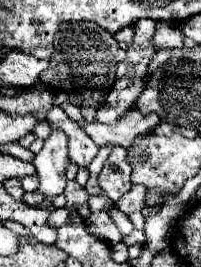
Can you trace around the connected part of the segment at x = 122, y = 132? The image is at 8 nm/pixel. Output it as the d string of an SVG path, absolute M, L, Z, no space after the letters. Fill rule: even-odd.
M127 110L115 124L87 122L83 130L93 138L97 146L105 146L107 142L113 142L123 148L129 148L135 136L147 134L157 124L159 124L159 116L155 116L155 112L151 112L151 116L143 116L139 110Z

